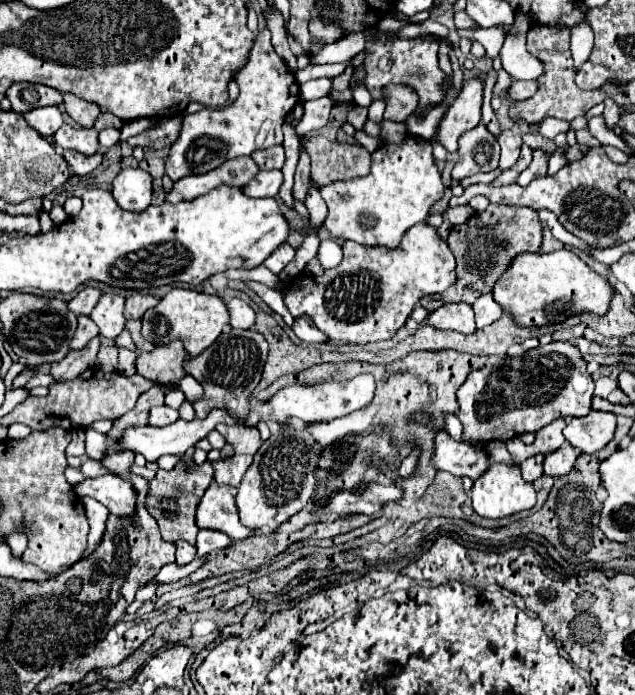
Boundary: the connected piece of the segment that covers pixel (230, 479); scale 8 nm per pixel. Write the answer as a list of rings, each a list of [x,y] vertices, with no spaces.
[[[236,454],[232,458],[224,458],[224,460],[218,460],[218,462],[212,462],[214,480],[218,484],[230,484],[236,488],[250,464],[252,464],[252,456],[248,456],[248,454]]]

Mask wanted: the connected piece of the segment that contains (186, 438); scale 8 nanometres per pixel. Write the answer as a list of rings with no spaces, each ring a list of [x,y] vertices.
[[[214,408],[214,410],[210,410],[210,414],[208,414],[206,418],[202,418],[202,420],[198,420],[198,418],[190,420],[190,422],[186,422],[186,420],[176,420],[174,424],[168,424],[166,428],[154,428],[154,426],[150,426],[150,424],[148,424],[148,426],[140,426],[140,428],[128,428],[126,434],[124,434],[124,438],[122,438],[120,448],[128,448],[128,450],[132,450],[132,452],[136,452],[136,454],[144,454],[148,462],[154,462],[154,460],[158,460],[162,454],[184,454],[184,452],[186,452],[188,448],[192,448],[198,440],[206,438],[206,434],[208,434],[210,430],[214,430],[214,426],[216,426],[218,422],[234,424],[234,420],[230,418],[230,414],[228,414],[226,410]]]

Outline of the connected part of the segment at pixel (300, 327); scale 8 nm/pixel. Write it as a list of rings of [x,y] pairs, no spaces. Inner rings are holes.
[[[298,316],[292,328],[302,342],[326,342],[326,334],[314,328],[314,322],[310,320],[310,316]]]

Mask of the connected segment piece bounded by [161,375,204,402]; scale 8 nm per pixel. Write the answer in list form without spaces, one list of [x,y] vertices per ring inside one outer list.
[[[187,375],[180,380],[180,382],[177,382],[174,388],[164,388],[164,386],[161,386],[161,388],[165,394],[169,393],[171,390],[179,389],[190,402],[200,399],[204,393],[202,385],[190,375]]]

